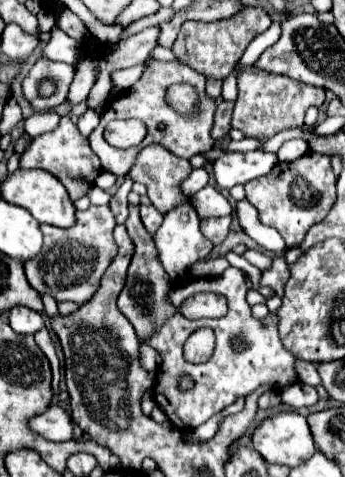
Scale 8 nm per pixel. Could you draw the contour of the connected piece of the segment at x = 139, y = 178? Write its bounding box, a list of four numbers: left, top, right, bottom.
[128,144,192,214]

